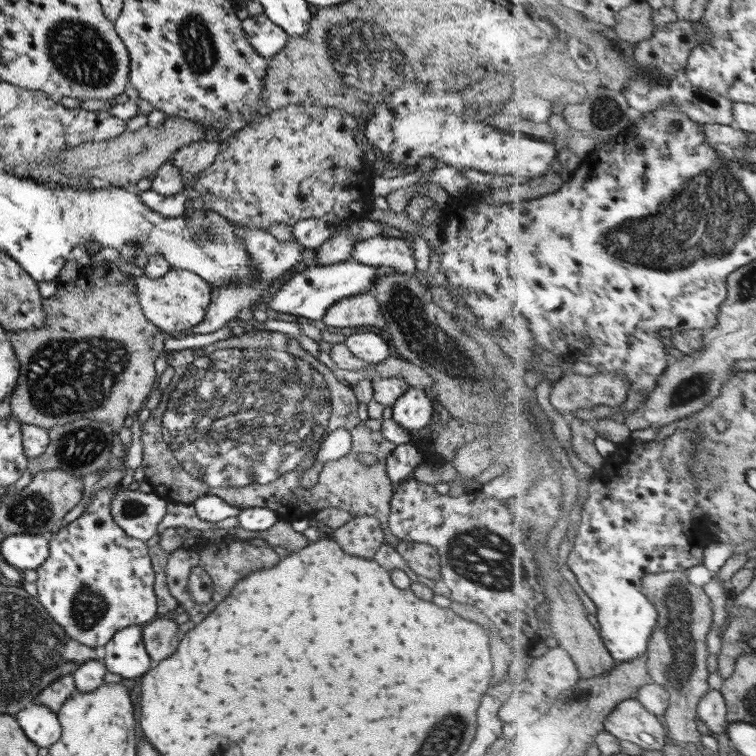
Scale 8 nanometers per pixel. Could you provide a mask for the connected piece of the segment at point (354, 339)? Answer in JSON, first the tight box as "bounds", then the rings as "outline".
{"bounds":[344,329,390,364],"outline":[[[373,329],[367,332],[353,333],[346,337],[344,343],[353,352],[354,356],[371,364],[381,363],[390,357],[387,336]]]}

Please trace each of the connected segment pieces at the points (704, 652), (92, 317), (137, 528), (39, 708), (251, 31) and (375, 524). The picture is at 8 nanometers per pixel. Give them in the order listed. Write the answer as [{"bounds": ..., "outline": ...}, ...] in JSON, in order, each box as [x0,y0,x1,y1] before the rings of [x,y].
[{"bounds":[645,569,714,744],"outline":[[[684,569],[650,573],[645,576],[645,588],[650,601],[658,606],[660,624],[652,637],[648,655],[656,683],[669,688],[671,707],[666,714],[672,743],[702,744],[700,706],[702,699],[711,691],[710,666],[708,666],[709,636],[713,632],[714,610],[712,600],[703,587],[690,582]]]},{"bounds":[8,260,167,435],"outline":[[[108,260],[98,261],[98,265],[90,265],[90,272],[86,274],[86,280],[82,280],[82,282],[58,281],[57,291],[54,293],[54,296],[43,299],[43,309],[47,317],[45,318],[45,323],[40,328],[36,330],[8,331],[8,339],[13,344],[13,349],[20,363],[17,388],[10,395],[9,402],[11,414],[20,423],[33,424],[48,430],[55,426],[62,426],[63,424],[80,420],[81,418],[87,418],[88,420],[107,422],[112,426],[117,435],[123,427],[124,419],[127,416],[137,416],[138,412],[145,407],[150,392],[154,390],[158,383],[154,361],[161,356],[163,340],[166,340],[167,336],[161,328],[155,327],[145,317],[144,311],[140,308],[135,278],[132,275],[120,272],[113,262],[108,262]]]},{"bounds":[110,488,167,541],"outline":[[[119,488],[111,500],[110,512],[128,536],[146,541],[157,535],[156,528],[167,513],[167,502],[148,489]]]},{"bounds":[16,703,62,748],"outline":[[[34,703],[21,710],[16,720],[24,735],[39,748],[52,746],[62,734],[57,714],[45,704]]]},{"bounds":[241,13,289,60],"outline":[[[264,13],[241,20],[249,43],[263,58],[269,60],[289,41],[289,34],[274,24]]]},{"bounds":[332,517,384,559],"outline":[[[353,517],[335,529],[332,539],[346,554],[372,559],[384,542],[380,521],[374,517]]]}]

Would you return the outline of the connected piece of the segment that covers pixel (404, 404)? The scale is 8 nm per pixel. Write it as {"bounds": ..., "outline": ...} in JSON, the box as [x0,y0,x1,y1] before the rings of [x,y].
{"bounds":[392,387,436,436],"outline":[[[410,387],[392,404],[392,418],[400,427],[404,427],[410,436],[413,430],[424,429],[427,426],[436,406],[428,399],[423,388]]]}

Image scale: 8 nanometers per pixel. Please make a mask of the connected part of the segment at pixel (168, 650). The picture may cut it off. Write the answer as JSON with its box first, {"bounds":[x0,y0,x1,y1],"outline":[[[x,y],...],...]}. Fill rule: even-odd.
{"bounds":[142,615,180,664],"outline":[[[159,615],[142,630],[143,643],[153,664],[168,658],[178,648],[180,628],[173,617]]]}

